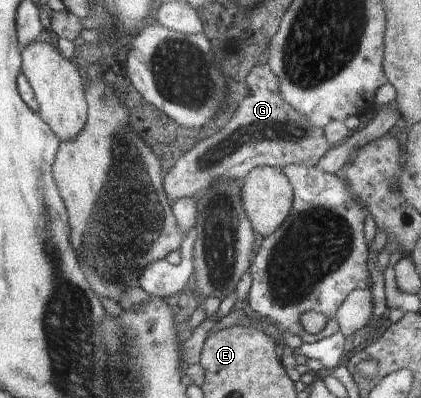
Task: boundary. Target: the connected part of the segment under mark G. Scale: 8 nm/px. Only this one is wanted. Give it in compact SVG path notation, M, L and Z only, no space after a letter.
M267 64L255 65L247 75L247 94L235 107L233 116L216 133L195 144L177 166L167 172L165 194L169 200L196 197L218 181L244 179L252 168L269 165L318 166L321 157L332 148L324 129L304 119L280 94L280 80Z

